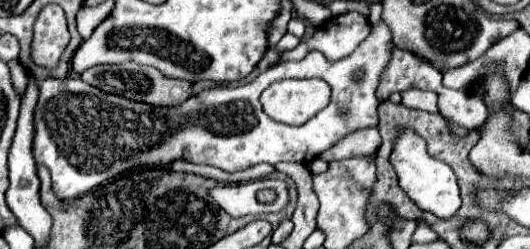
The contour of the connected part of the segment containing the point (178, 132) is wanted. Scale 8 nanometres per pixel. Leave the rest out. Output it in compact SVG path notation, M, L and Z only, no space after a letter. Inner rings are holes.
M379 20L347 60L329 62L321 52L313 50L303 60L279 62L259 74L251 84L203 90L175 108L153 108L149 104L113 96L79 78L47 78L37 82L39 100L33 114L33 156L37 164L49 168L51 190L59 200L79 198L133 168L169 166L177 158L195 164L211 164L225 172L239 172L261 162L271 166L279 162L309 164L343 136L379 126L379 100L375 90L381 72L391 60L393 48L395 44L389 26ZM357 70L365 72L359 82L353 80ZM313 76L323 78L331 86L331 102L307 124L279 124L263 112L259 96L269 84L281 78Z

